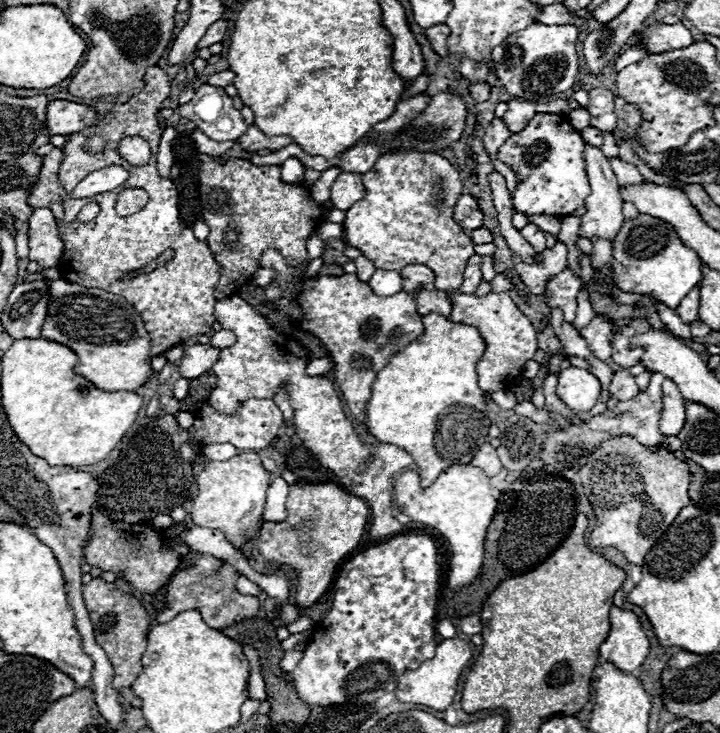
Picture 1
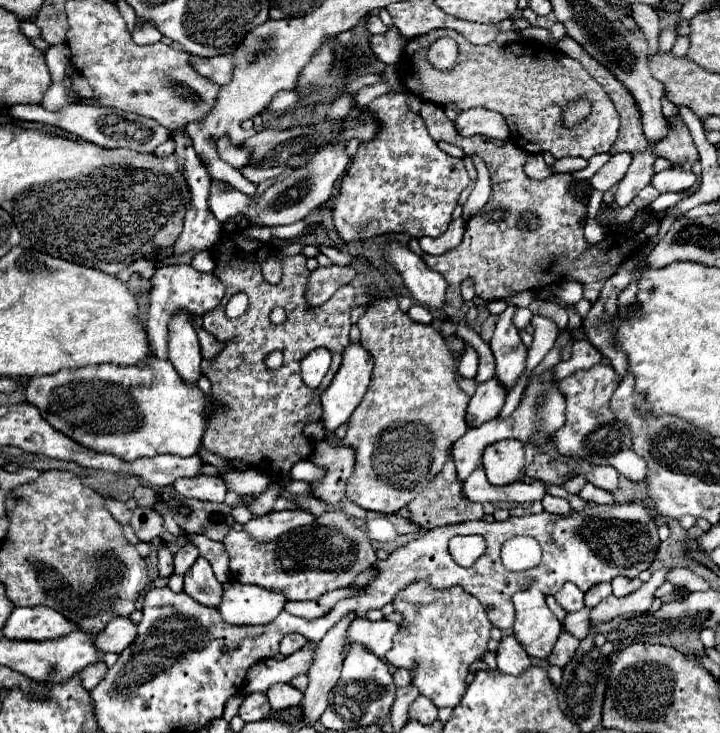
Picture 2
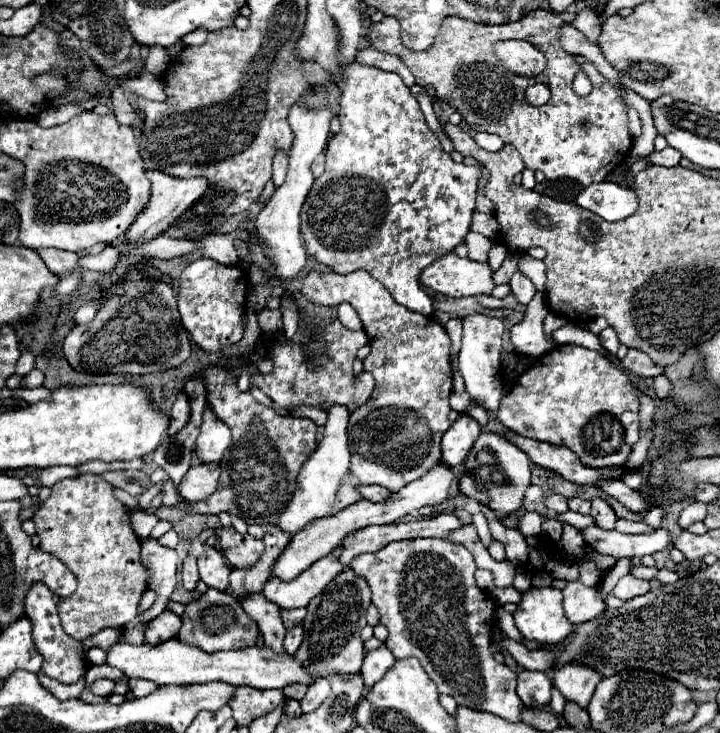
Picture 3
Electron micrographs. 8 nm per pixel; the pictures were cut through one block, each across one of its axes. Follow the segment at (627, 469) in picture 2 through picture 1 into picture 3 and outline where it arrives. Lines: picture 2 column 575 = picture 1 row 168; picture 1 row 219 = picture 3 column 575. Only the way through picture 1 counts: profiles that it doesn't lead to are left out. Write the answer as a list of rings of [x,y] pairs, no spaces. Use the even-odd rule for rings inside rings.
[[[562,344],[540,356],[540,360],[522,374],[512,392],[502,398],[498,420],[524,438],[570,448],[586,466],[592,468],[624,466],[632,452],[632,446],[624,438],[628,434],[638,434],[636,394],[640,394],[640,388],[628,378],[628,374],[622,368],[618,368],[616,364],[612,364],[594,350]]]

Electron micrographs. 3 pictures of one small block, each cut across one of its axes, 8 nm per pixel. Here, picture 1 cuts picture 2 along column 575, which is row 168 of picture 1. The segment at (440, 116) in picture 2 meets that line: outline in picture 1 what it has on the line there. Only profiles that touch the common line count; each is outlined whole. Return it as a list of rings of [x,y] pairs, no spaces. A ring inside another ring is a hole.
[[[200,154],[198,160],[202,164],[202,218],[210,228],[208,246],[220,264],[216,298],[230,296],[254,276],[264,248],[276,248],[292,266],[308,260],[306,240],[322,222],[324,208],[306,188],[282,182],[280,166],[254,166],[242,158],[218,164],[218,158],[210,154]]]

